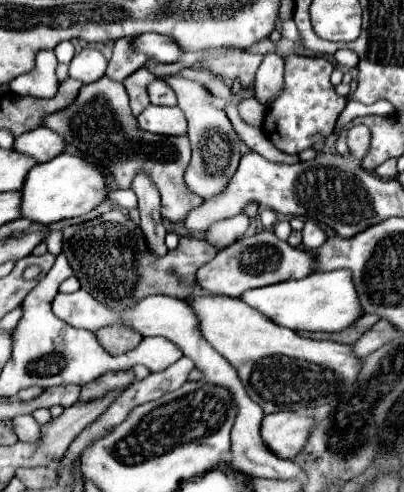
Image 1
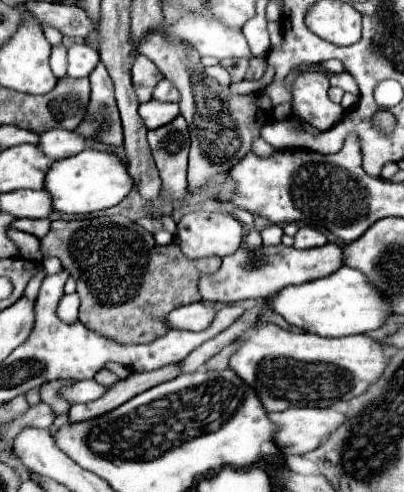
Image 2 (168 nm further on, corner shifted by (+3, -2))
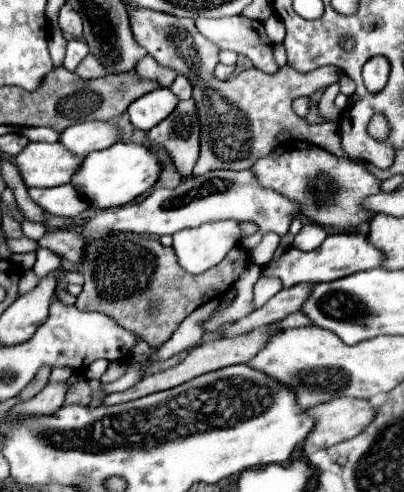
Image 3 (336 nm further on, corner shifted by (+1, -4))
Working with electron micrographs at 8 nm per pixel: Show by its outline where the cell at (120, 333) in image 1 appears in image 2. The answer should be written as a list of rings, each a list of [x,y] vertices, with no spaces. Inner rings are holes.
[[[94,216],[84,220],[56,220],[50,226],[48,236],[42,238],[40,250],[46,256],[60,258],[62,266],[78,284],[80,296],[80,322],[90,330],[98,330],[108,338],[114,338],[122,344],[144,344],[160,338],[170,330],[166,324],[166,314],[178,306],[200,302],[198,278],[202,274],[212,274],[220,266],[220,258],[208,260],[190,260],[182,254],[178,246],[160,246],[154,242],[154,236],[146,232],[140,224],[132,222],[126,216]]]

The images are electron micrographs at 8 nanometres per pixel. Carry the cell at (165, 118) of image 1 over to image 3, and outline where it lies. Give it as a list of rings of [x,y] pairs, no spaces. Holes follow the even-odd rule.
[[[158,88],[132,102],[128,106],[128,114],[136,128],[148,132],[156,124],[160,124],[176,108],[176,104],[178,98],[168,88]]]

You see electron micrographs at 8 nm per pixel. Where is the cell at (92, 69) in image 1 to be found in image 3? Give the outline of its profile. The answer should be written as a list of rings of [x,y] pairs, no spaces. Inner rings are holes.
[[[72,38],[72,40],[68,42],[68,46],[66,46],[64,68],[70,70],[70,72],[74,72],[74,70],[78,68],[78,64],[80,64],[88,54],[90,54],[88,44],[86,44],[84,40],[76,40],[76,38]]]

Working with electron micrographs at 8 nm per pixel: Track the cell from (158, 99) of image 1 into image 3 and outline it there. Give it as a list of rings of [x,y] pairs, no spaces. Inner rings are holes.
[[[178,76],[174,80],[174,84],[170,86],[170,90],[178,96],[178,100],[188,100],[190,98],[190,92],[192,92],[192,86],[188,84],[188,80],[184,76]]]

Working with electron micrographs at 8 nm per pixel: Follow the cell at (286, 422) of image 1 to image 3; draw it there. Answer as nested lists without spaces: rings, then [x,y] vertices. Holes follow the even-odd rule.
[[[336,398],[310,408],[308,416],[312,416],[314,428],[304,442],[316,448],[330,448],[362,432],[372,420],[374,408],[368,400]]]

